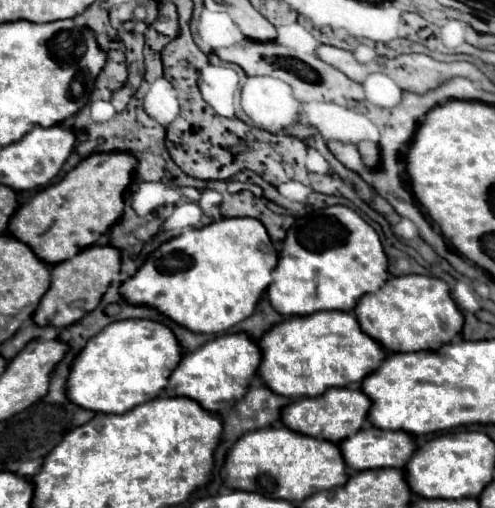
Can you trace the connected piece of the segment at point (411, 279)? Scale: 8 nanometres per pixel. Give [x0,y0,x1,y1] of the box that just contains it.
[354,275,464,353]

